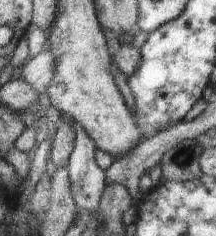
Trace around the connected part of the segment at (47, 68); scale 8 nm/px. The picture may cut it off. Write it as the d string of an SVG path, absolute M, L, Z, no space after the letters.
M47 47L23 67L21 78L31 83L33 88L41 95L47 92L54 83L58 73L59 58L54 51Z

